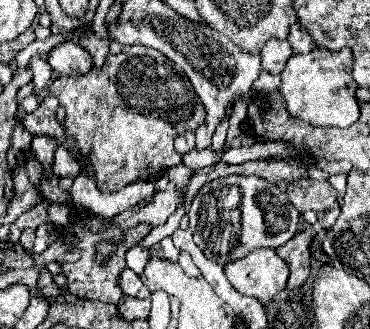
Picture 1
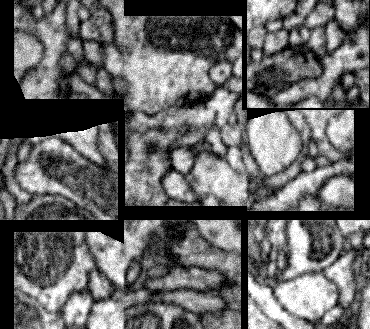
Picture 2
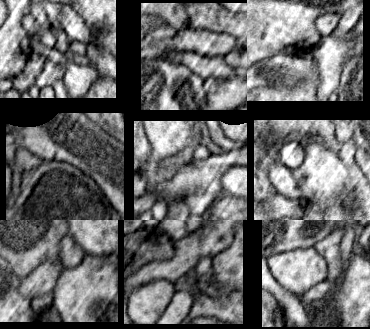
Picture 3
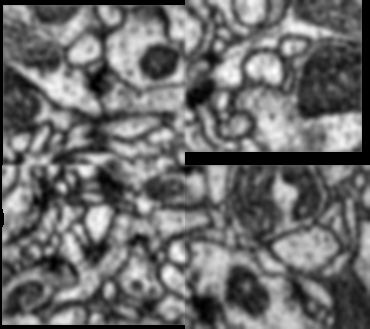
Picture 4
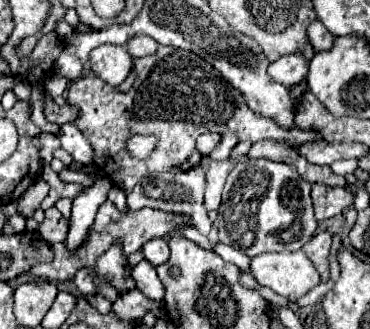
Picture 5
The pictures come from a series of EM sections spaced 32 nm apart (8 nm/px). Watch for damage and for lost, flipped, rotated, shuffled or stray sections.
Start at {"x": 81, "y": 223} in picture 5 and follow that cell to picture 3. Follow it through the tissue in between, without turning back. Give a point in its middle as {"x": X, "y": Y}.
{"x": 79, "y": 78}

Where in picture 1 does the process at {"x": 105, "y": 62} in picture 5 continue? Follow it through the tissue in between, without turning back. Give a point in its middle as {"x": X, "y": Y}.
{"x": 68, "y": 58}

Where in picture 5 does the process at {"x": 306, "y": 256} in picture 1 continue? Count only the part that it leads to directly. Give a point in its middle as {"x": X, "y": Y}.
{"x": 318, "y": 249}

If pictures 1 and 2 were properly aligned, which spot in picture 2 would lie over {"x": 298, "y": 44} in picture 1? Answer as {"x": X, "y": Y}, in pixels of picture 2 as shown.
{"x": 100, "y": 289}

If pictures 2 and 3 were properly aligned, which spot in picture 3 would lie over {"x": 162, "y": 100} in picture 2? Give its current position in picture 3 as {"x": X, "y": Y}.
{"x": 269, "y": 45}

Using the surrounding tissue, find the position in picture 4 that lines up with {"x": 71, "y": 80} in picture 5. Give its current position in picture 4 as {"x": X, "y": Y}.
{"x": 232, "y": 93}

